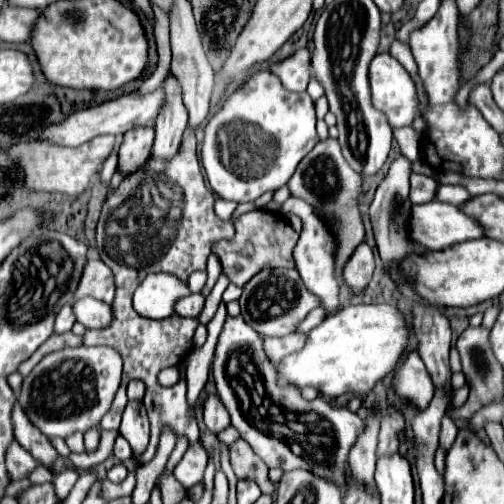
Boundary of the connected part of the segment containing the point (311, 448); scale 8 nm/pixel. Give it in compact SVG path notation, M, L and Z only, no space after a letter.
M242 317L226 319L216 345L212 371L218 397L228 409L232 425L268 469L278 467L284 473L304 469L346 491L348 453L364 431L364 421L356 413L330 407L322 397L306 401L298 389L280 389L276 385L274 365L264 353L262 337Z

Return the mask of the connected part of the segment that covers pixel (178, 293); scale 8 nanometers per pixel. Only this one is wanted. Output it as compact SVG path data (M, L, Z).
M168 273L148 275L134 293L134 309L148 319L164 319L174 313L174 301L190 293L188 285Z

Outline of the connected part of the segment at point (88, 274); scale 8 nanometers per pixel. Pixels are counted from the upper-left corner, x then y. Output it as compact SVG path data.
M90 257L86 261L76 297L92 296L98 300L111 304L115 296L116 286L112 269L104 265L98 257Z

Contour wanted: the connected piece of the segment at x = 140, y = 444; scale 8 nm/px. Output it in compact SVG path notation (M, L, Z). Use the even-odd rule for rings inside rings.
M128 401L120 425L120 435L130 443L134 451L134 459L138 459L138 455L144 453L150 439L148 415L144 405L140 405L140 401Z

